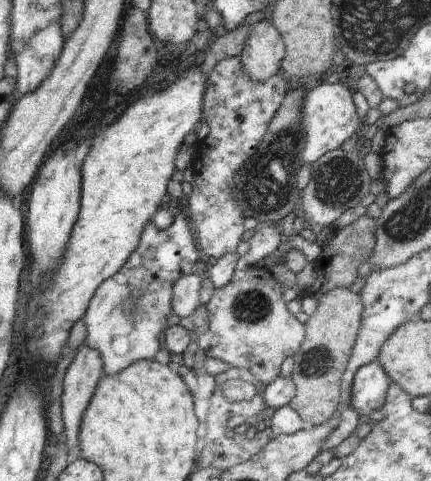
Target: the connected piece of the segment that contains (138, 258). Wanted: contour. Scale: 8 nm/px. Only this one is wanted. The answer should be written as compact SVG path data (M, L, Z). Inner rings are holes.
M182 212L173 217L172 224L166 229L159 229L153 220L143 227L137 250L117 274L110 276L99 285L83 317L88 332L85 342L101 354L105 375L116 375L137 361L155 359L155 355L160 350L161 332L167 328L167 318L173 314L173 283L182 276L196 273L200 268L199 260L202 255L191 220Z

